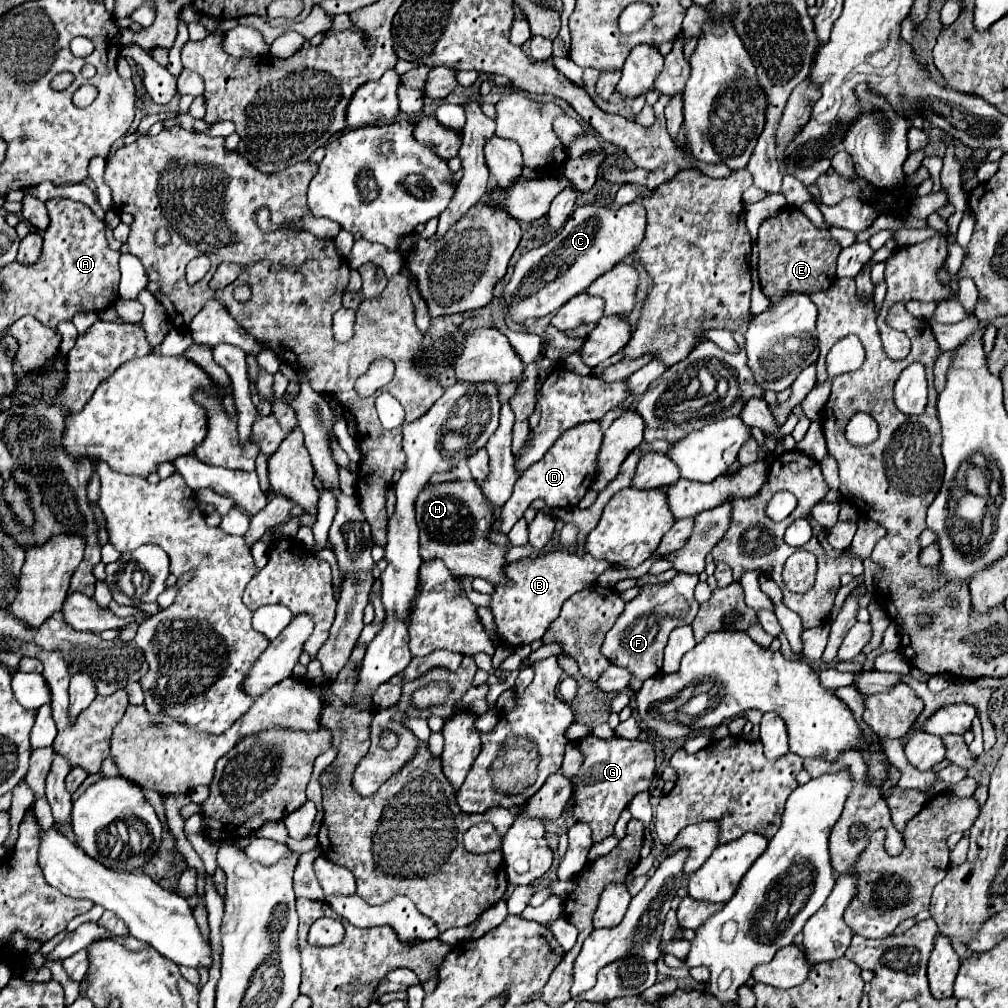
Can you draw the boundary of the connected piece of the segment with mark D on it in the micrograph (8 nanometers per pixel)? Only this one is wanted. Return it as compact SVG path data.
M588 422L574 426L566 430L554 446L546 452L546 456L532 464L526 472L522 472L516 480L514 492L508 498L508 502L502 506L500 512L500 532L508 534L512 526L522 518L524 510L534 502L534 500L544 500L550 508L574 508L578 502L584 498L584 494L590 488L590 482L594 480L596 474L596 456L602 444L602 430L598 422Z

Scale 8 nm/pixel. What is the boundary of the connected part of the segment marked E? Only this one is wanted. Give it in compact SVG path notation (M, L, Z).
M784 208L780 216L766 220L758 232L758 276L762 292L778 302L784 292L818 292L836 280L840 244L828 228L816 228L798 208Z

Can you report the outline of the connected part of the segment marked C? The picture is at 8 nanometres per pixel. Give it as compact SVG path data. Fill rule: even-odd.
M640 202L620 208L602 204L578 206L564 228L550 242L526 252L518 260L512 278L502 292L508 316L516 324L524 324L526 320L542 318L564 306L572 296L584 292L598 276L634 252L644 238L644 224L646 210Z

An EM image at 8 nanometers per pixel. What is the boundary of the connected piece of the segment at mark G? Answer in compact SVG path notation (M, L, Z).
M586 736L578 740L578 748L584 756L576 776L566 776L574 788L574 818L584 822L592 830L592 842L600 842L614 832L614 824L628 802L650 788L656 776L656 754L648 740L626 740L626 738L596 738Z

